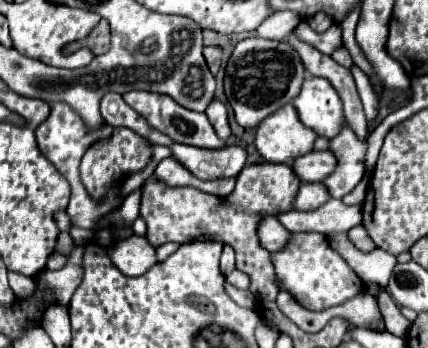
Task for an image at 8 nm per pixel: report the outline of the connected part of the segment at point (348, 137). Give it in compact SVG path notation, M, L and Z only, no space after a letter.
M345 125L343 131L331 139L329 147L337 157L337 169L323 181L331 193L331 197L341 199L365 175L365 153L367 141L357 141L357 135Z

